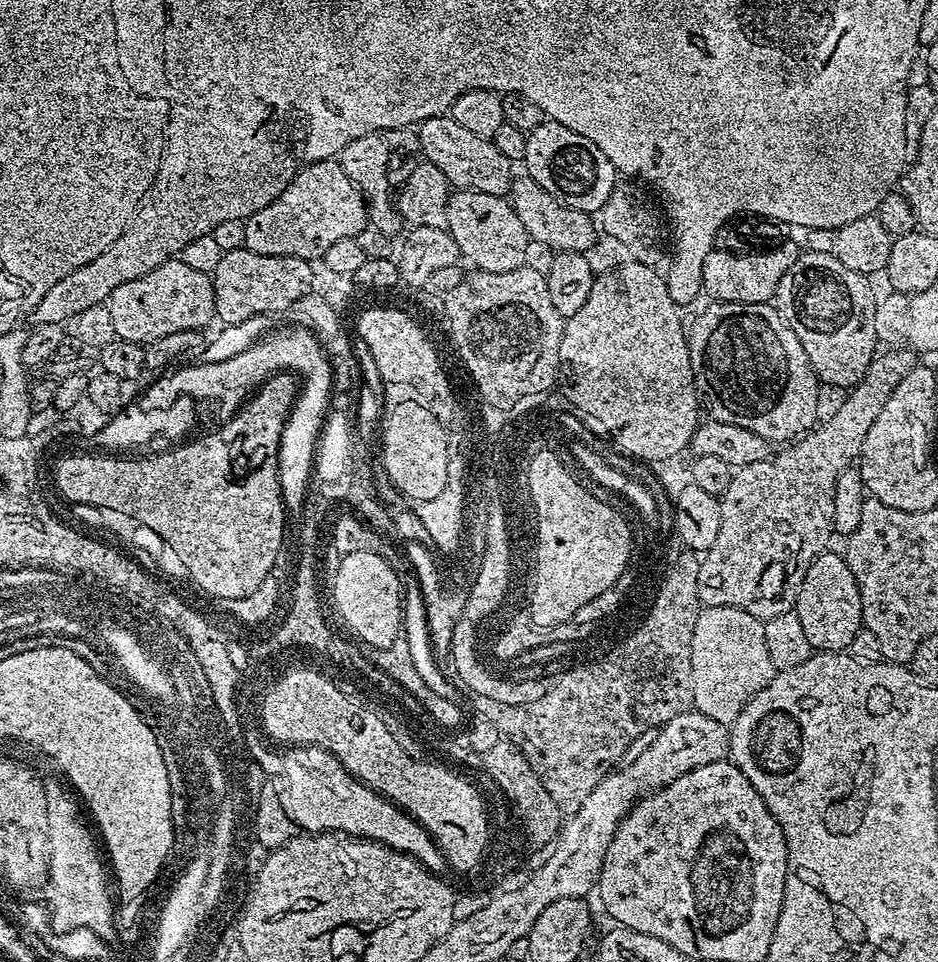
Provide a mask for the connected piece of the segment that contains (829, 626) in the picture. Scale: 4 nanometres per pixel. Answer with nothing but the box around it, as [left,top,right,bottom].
[794,550,862,652]

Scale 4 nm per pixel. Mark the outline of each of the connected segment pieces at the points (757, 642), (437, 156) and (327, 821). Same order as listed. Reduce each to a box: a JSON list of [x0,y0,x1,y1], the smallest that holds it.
[[691,607,774,726],[418,114,514,197],[284,746,449,877]]

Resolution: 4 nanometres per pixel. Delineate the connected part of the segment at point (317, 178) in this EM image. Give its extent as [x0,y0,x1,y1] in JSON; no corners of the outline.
[244,159,369,262]

